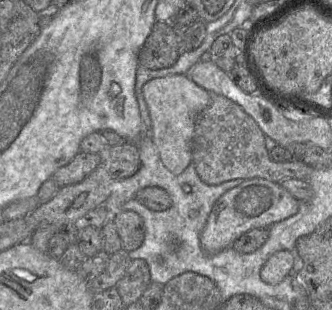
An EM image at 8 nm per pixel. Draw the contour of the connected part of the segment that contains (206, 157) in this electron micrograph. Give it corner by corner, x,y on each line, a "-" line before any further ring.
211,95
210,103
196,118
192,160
200,179
208,185
254,178
278,183
291,178
309,182
314,169
296,158
287,162
273,161
265,135
256,121
237,103
221,95

